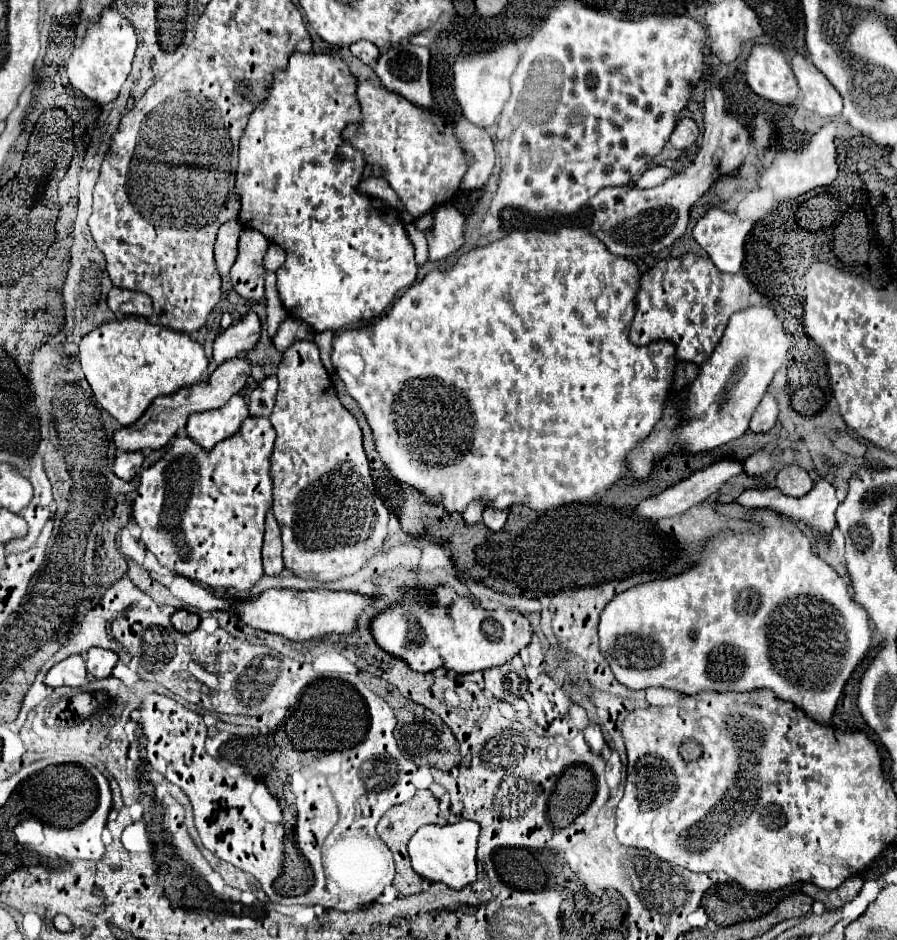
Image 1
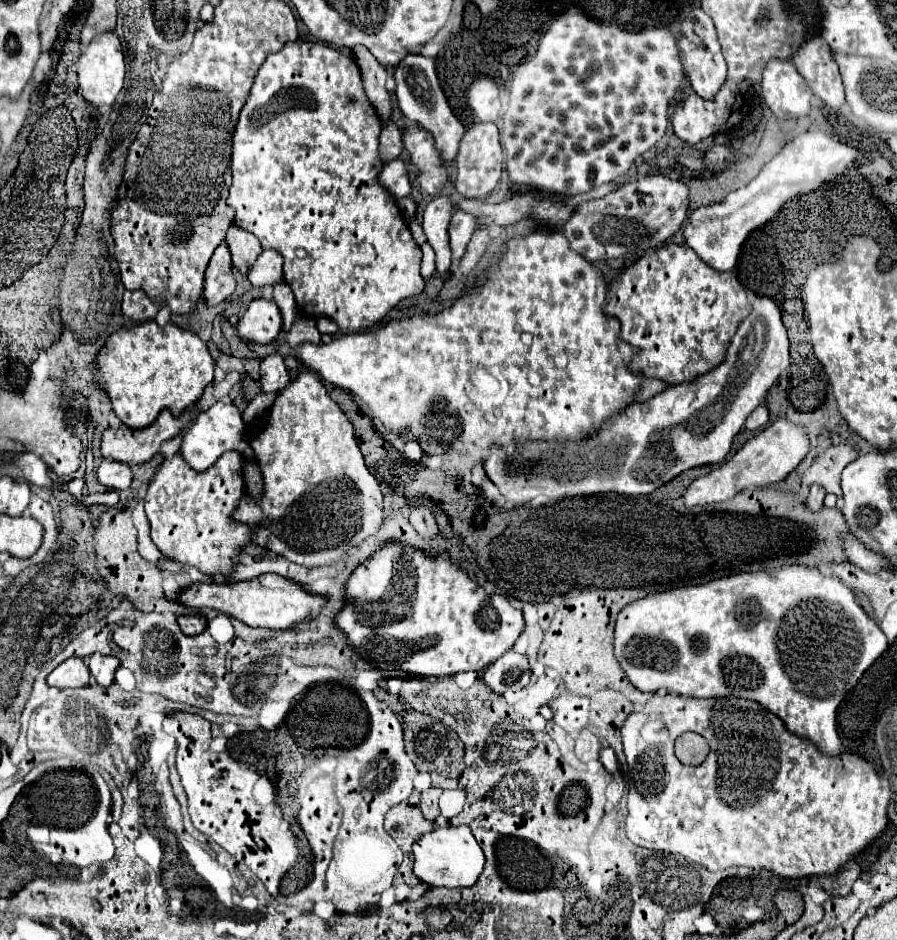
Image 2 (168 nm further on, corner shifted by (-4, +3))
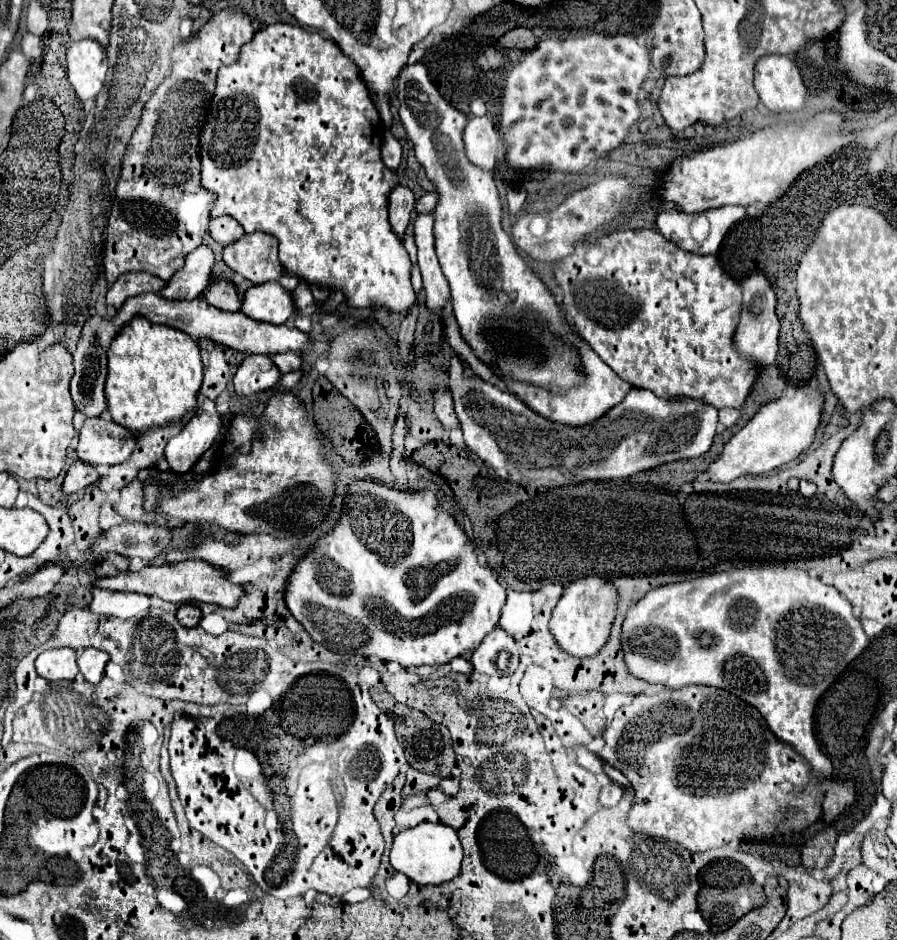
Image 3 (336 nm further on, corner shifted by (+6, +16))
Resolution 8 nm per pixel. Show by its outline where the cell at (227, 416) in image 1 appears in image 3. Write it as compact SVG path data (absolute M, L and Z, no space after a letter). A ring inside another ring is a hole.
M205 398L203 406L197 408L195 416L185 424L185 428L173 436L165 446L165 456L173 472L189 472L197 460L213 446L221 434L223 418L217 412L213 400Z

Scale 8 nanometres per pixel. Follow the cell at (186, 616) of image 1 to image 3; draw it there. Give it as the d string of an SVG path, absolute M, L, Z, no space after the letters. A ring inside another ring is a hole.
M183 604L183 606L179 606L179 610L177 610L177 620L179 620L179 624L183 624L183 626L187 626L187 628L197 626L199 620L201 620L201 610L199 610L199 606L195 606L195 604Z

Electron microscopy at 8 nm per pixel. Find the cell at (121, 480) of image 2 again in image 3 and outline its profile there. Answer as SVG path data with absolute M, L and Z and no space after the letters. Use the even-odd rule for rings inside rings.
M75 460L69 470L67 470L67 476L65 476L65 482L63 482L63 490L67 494L71 492L79 492L91 484L95 484L99 480L99 472L97 472L97 466L93 464L85 464L81 460Z

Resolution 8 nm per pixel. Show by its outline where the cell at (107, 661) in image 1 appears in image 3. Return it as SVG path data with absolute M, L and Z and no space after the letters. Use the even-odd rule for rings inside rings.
M85 648L77 656L79 670L85 676L85 680L91 684L97 684L103 678L103 670L105 670L107 660L109 660L109 654L103 650L97 650L97 648Z

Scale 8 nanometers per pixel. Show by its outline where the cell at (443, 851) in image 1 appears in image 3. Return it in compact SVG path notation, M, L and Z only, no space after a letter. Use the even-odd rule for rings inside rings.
M421 822L395 836L391 848L391 866L409 876L417 884L443 884L461 872L463 846L457 832L443 822Z

